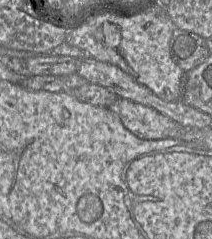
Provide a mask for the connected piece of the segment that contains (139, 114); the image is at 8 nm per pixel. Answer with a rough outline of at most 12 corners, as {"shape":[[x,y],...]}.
{"shape":[[118,98],[108,107],[135,136],[180,139],[182,127],[146,105]]}

